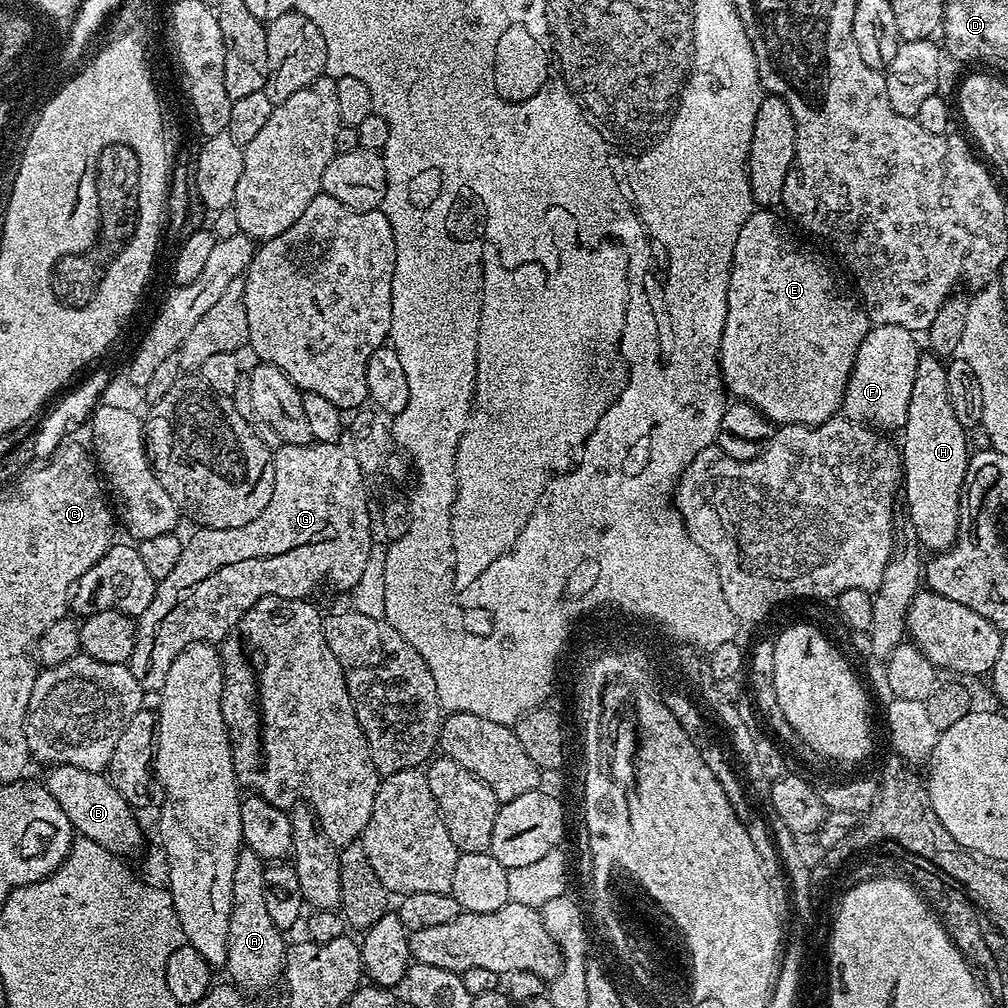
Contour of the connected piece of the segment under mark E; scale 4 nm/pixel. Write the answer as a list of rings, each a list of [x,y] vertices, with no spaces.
[[[754,210],[742,222],[742,230],[738,230],[738,242],[734,242],[734,258],[730,270],[730,286],[726,294],[726,326],[722,330],[722,342],[720,343],[720,372],[724,378],[725,389],[732,392],[737,401],[745,404],[753,404],[758,411],[771,420],[773,425],[785,424],[821,424],[831,420],[841,411],[844,391],[847,388],[851,370],[855,365],[856,355],[863,339],[866,338],[870,321],[863,304],[851,291],[844,289],[842,281],[836,277],[836,272],[816,252],[803,248],[790,233],[784,229],[782,221],[776,217],[777,213],[772,210]]]

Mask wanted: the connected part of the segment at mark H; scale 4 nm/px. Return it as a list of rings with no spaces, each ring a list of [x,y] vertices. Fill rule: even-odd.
[[[921,355],[914,375],[909,414],[902,429],[902,500],[908,503],[908,520],[916,531],[919,547],[929,548],[932,554],[947,552],[956,543],[960,532],[960,501],[970,459],[969,433],[954,418],[947,373],[941,357]]]

